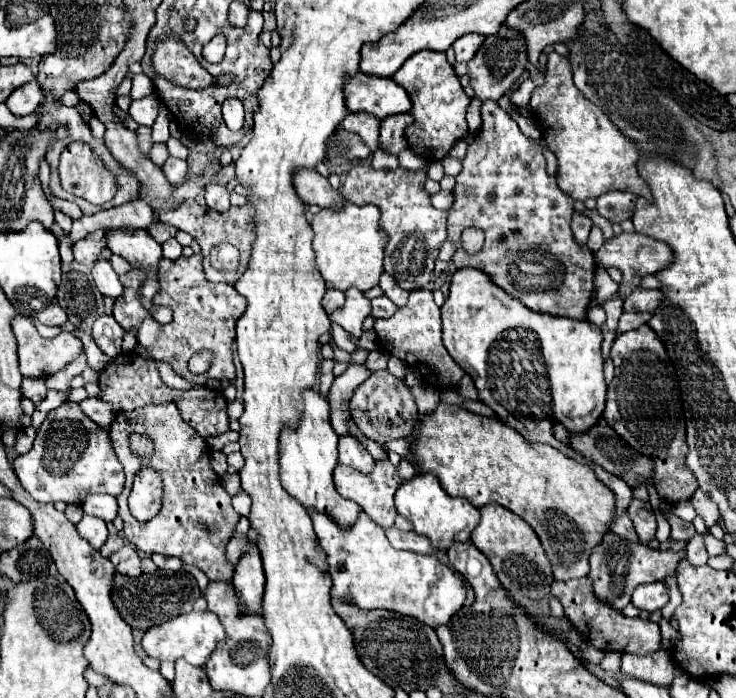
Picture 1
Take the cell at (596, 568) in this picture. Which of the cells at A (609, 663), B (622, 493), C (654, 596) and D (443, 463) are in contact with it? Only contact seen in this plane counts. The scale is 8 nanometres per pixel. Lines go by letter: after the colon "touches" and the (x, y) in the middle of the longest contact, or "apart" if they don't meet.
A: apart
B: apart
C: touches (643, 583)
D: touches (591, 552)

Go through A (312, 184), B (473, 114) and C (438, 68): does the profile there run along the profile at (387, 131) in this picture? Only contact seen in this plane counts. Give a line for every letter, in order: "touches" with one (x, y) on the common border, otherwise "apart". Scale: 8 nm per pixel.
A: apart
B: apart
C: touches (406, 127)

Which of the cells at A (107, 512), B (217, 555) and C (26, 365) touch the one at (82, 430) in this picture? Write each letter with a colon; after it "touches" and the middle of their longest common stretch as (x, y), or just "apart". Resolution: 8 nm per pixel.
A: touches (99, 492)
B: touches (119, 461)
C: apart

